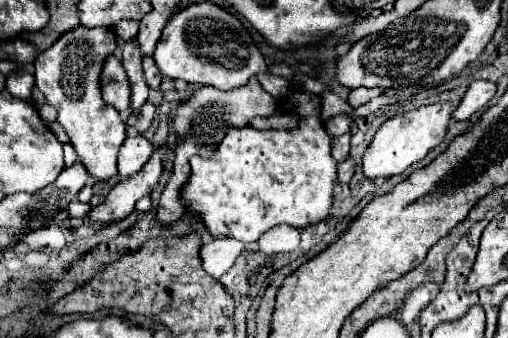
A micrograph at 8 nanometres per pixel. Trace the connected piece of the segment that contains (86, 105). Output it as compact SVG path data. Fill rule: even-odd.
M80 24L62 34L54 46L40 52L34 62L36 86L46 96L48 104L58 110L58 122L68 132L70 142L76 148L78 158L84 162L88 174L92 174L96 180L108 180L118 174L116 158L126 140L126 124L118 110L104 102L100 86L104 62L114 48L116 34L110 28L86 28Z

